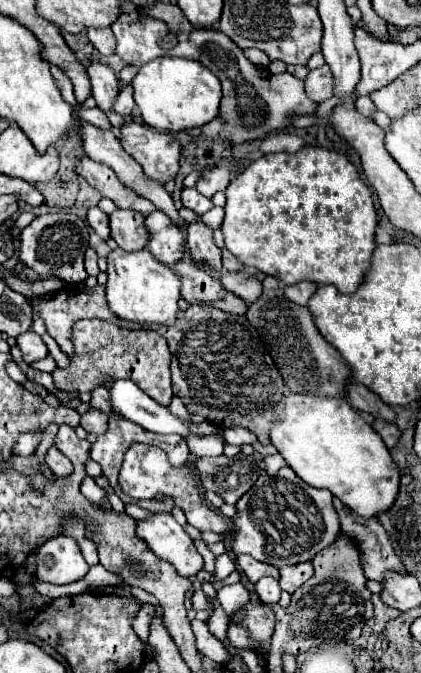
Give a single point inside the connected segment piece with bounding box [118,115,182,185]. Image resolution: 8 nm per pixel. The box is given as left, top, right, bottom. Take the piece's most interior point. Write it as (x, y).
(158, 153)

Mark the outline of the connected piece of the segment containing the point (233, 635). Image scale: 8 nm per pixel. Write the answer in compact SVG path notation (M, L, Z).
M230 625L228 627L228 641L238 647L238 649L252 649L254 643L248 639L248 633L244 627L238 627L238 625Z

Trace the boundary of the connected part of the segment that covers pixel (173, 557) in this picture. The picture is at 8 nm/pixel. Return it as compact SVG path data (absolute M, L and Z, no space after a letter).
M154 513L150 519L138 521L136 533L160 559L172 563L182 577L192 577L204 569L202 555L172 513Z

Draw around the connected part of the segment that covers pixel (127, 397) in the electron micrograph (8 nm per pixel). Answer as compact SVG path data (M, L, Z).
M118 379L118 381L114 383L114 387L110 389L110 403L112 403L112 407L114 407L120 415L124 415L126 419L138 423L140 427L144 427L144 429L148 429L148 431L152 431L152 433L162 433L162 435L166 435L166 433L178 433L178 435L182 435L182 437L190 437L190 435L208 437L208 435L212 435L212 433L218 431L218 425L212 425L210 421L202 421L202 423L182 421L180 417L172 415L168 407L156 403L152 397L148 397L138 385L134 385L134 383L128 381L128 379L126 379L126 381L120 381L120 379Z

